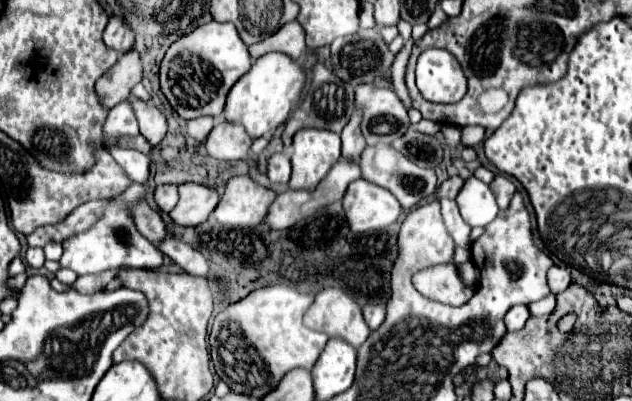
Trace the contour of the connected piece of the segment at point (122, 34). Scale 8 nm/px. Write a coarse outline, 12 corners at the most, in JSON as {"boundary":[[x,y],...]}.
{"boundary":[[120,16],[104,30],[104,44],[120,54],[134,48],[134,34]]}

